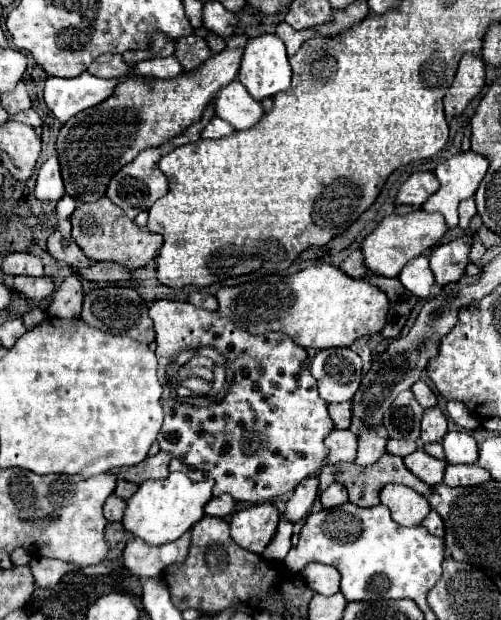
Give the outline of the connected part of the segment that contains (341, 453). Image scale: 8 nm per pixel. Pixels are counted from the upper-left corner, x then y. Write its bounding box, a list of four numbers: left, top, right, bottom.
[326,429,356,463]

